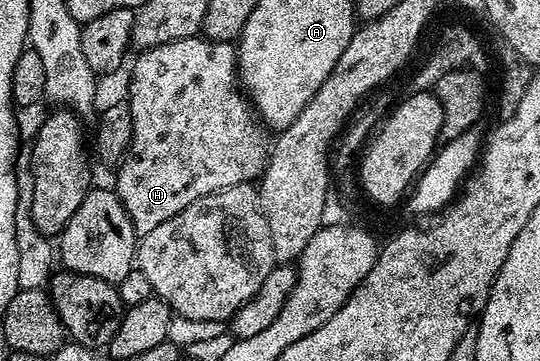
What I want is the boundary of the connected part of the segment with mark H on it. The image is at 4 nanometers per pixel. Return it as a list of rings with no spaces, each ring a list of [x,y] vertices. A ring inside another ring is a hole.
[[[204,36],[184,38],[167,44],[159,44],[150,50],[140,51],[136,56],[138,58],[133,62],[133,75],[129,78],[129,98],[127,97],[133,139],[129,145],[129,153],[126,154],[121,165],[116,167],[117,183],[115,183],[115,189],[127,216],[131,220],[133,231],[140,236],[159,228],[159,224],[163,224],[163,220],[171,220],[171,216],[183,212],[183,208],[187,208],[187,204],[195,204],[195,200],[199,200],[211,192],[219,192],[223,188],[244,182],[256,183],[265,170],[266,162],[269,161],[271,142],[270,139],[265,139],[266,127],[259,121],[248,97],[239,85],[237,52],[233,42],[211,42]]]

